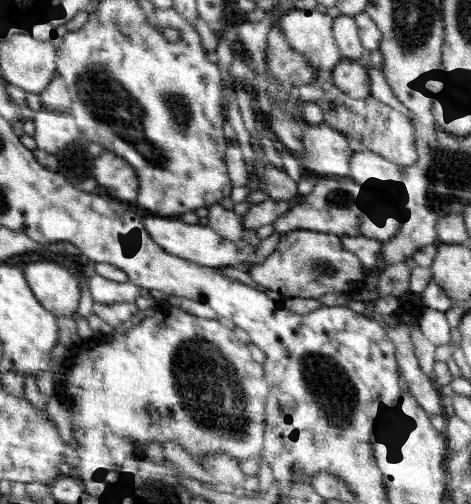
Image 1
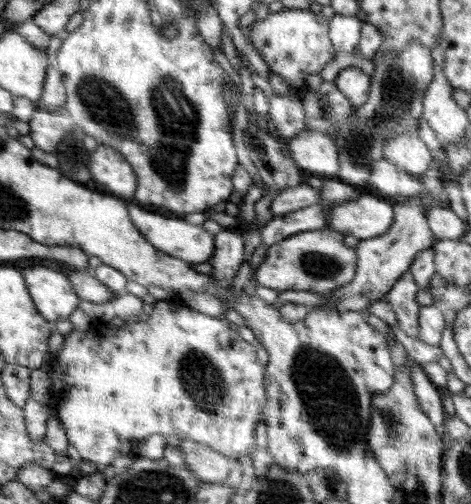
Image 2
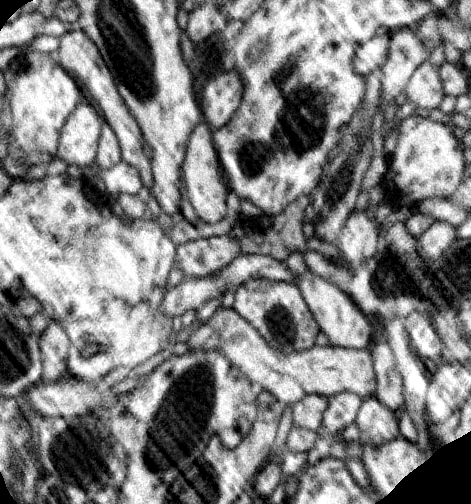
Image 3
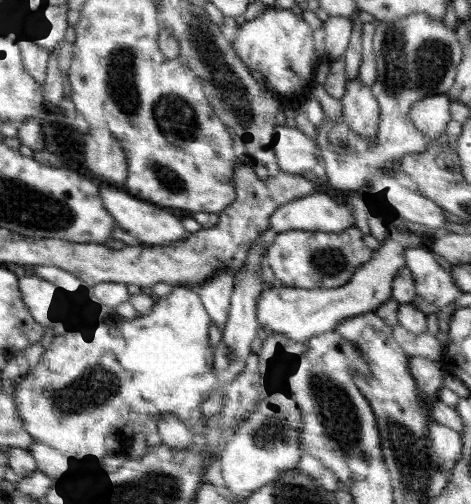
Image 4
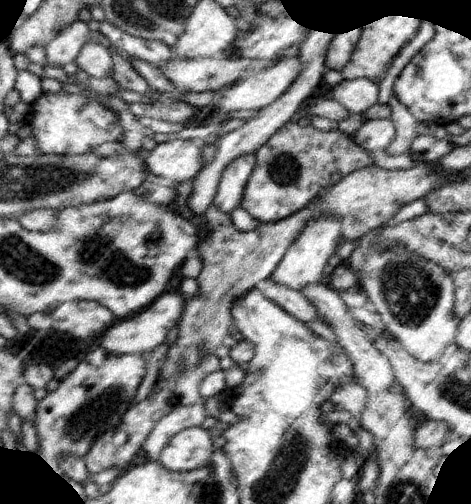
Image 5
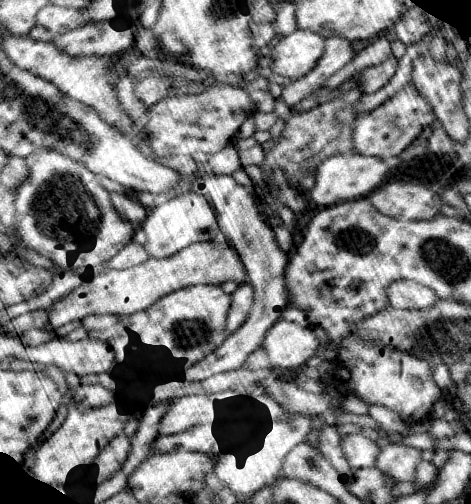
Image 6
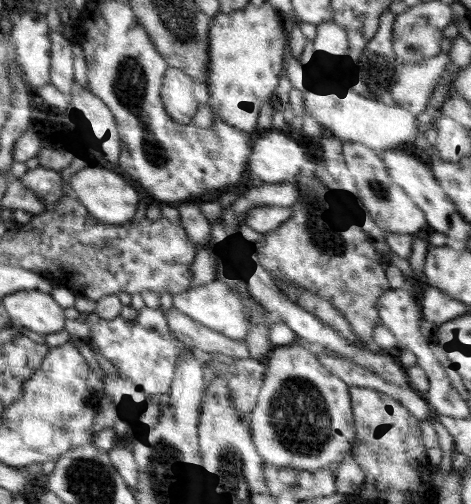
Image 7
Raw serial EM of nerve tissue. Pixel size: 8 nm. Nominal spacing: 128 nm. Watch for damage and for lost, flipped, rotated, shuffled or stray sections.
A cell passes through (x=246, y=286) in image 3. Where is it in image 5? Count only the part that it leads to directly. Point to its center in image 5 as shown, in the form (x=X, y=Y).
(x=291, y=168)

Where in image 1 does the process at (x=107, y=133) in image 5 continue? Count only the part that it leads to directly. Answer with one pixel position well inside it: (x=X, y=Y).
(x=310, y=33)

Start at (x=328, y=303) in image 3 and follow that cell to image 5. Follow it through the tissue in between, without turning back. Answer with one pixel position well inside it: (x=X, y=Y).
(x=235, y=177)

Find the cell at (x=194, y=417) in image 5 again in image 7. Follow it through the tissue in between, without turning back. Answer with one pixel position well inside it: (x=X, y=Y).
(x=2, y=281)

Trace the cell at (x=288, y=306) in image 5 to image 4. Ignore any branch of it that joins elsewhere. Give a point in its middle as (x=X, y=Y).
(x=216, y=293)

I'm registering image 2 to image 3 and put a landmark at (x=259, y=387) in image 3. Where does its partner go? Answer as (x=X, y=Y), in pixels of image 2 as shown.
(x=354, y=321)

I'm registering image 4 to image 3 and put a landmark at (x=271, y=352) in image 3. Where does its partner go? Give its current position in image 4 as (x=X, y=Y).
(x=335, y=289)

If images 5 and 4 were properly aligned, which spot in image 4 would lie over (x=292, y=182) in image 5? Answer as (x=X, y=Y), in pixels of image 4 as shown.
(x=324, y=268)

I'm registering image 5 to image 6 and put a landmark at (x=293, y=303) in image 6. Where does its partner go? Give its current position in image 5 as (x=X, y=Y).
(x=174, y=205)

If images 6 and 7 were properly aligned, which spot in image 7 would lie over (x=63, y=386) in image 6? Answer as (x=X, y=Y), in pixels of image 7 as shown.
(x=442, y=322)

